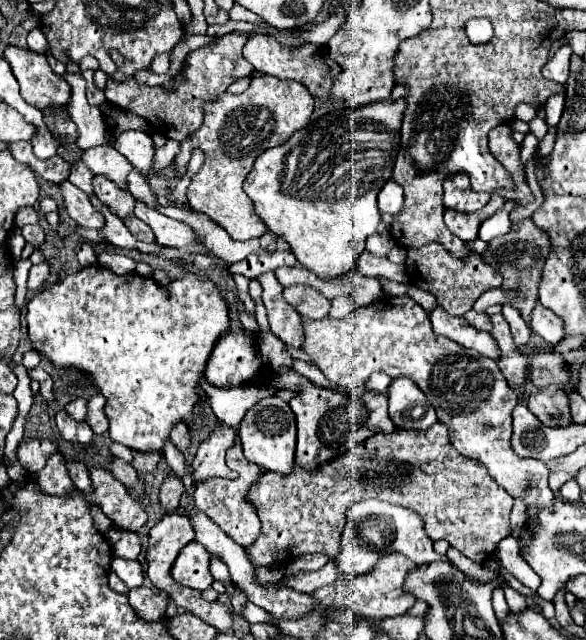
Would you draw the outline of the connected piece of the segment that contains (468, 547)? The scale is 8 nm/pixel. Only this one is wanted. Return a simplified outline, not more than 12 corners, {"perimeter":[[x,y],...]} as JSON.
{"perimeter":[[446,426],[370,436],[248,492],[258,566],[342,550],[346,510],[414,510],[476,564],[514,498]]}

